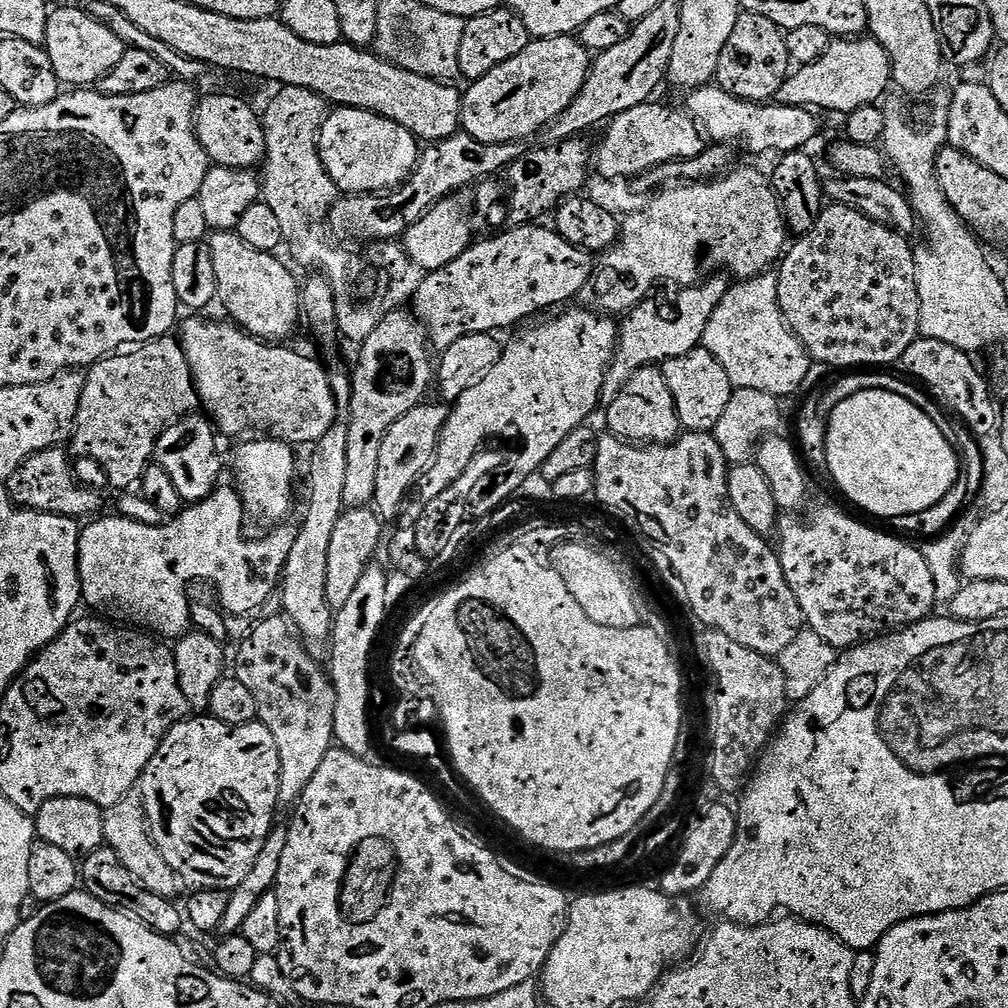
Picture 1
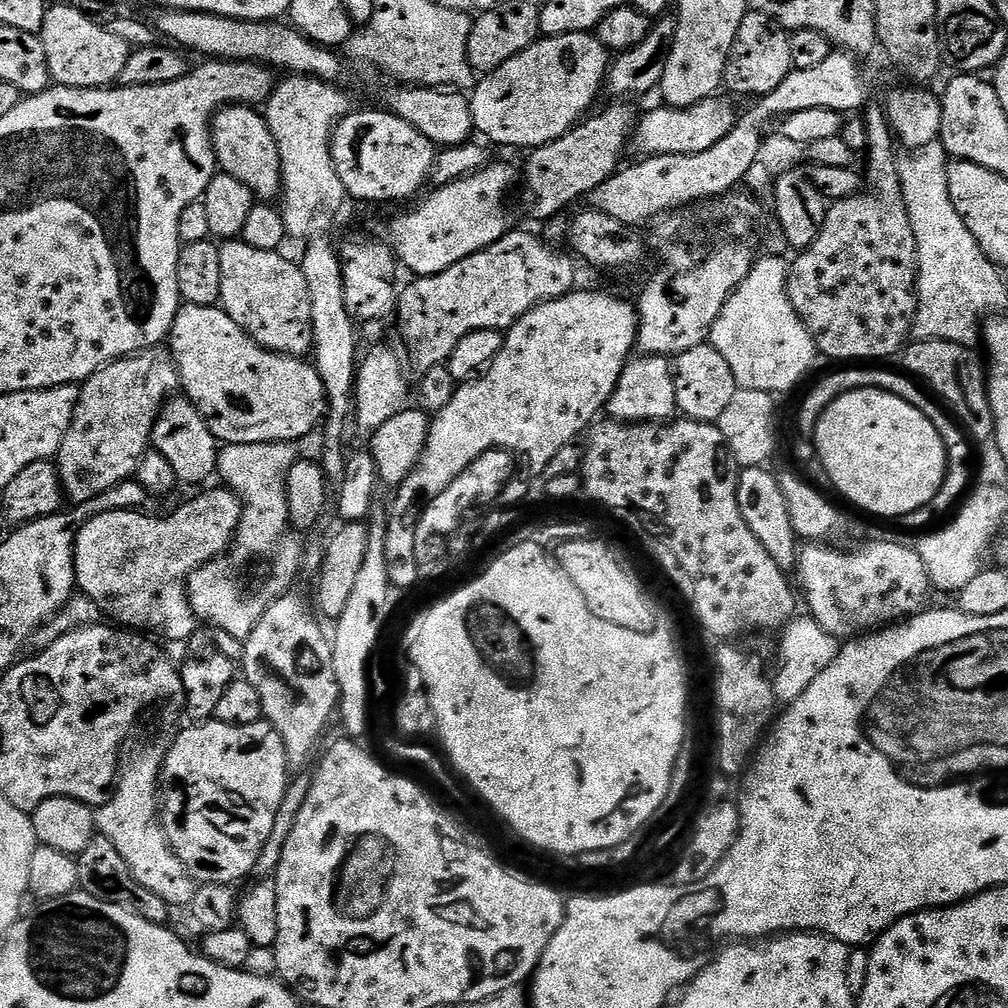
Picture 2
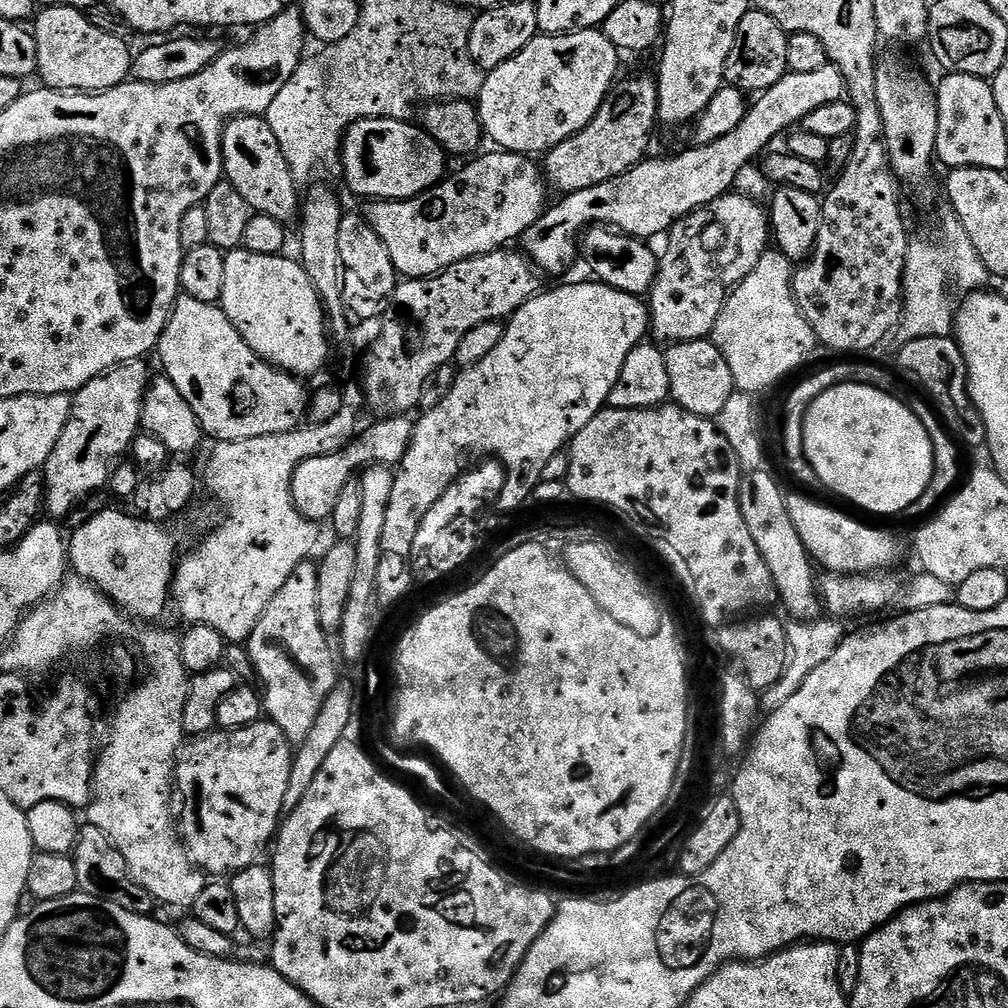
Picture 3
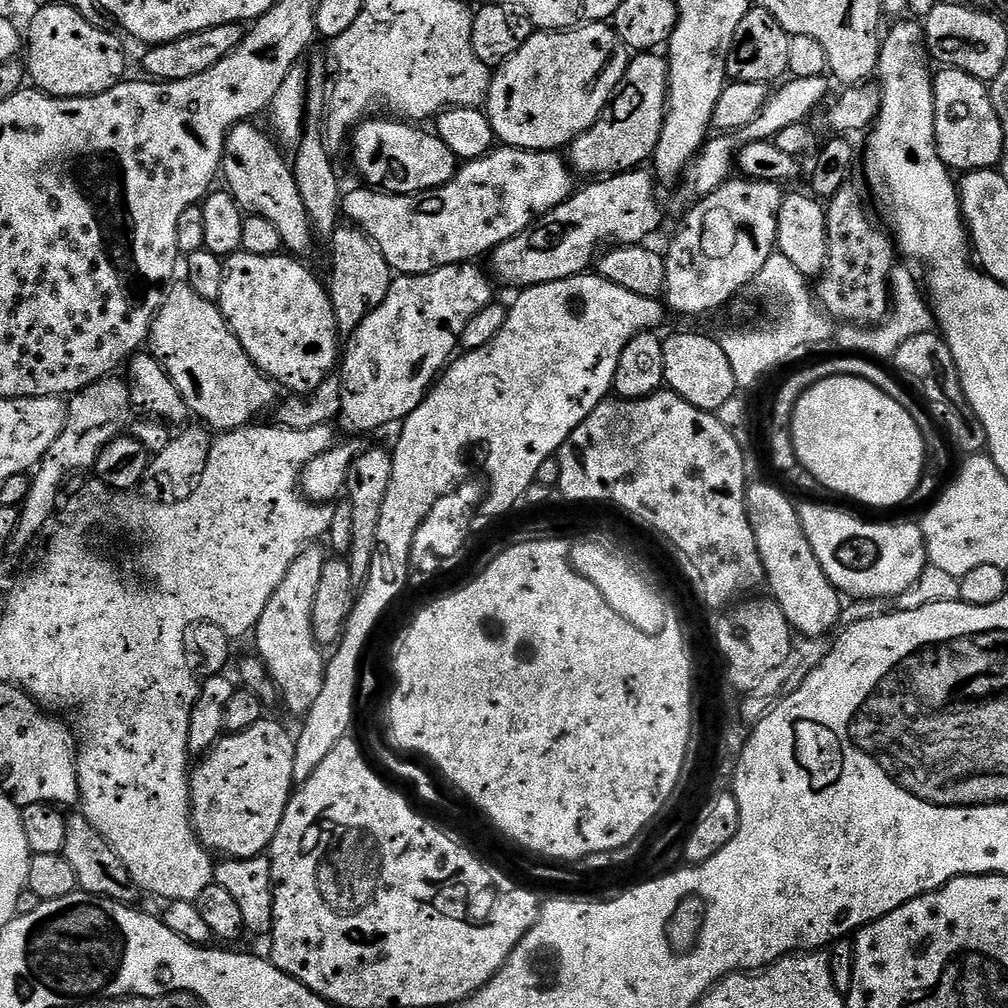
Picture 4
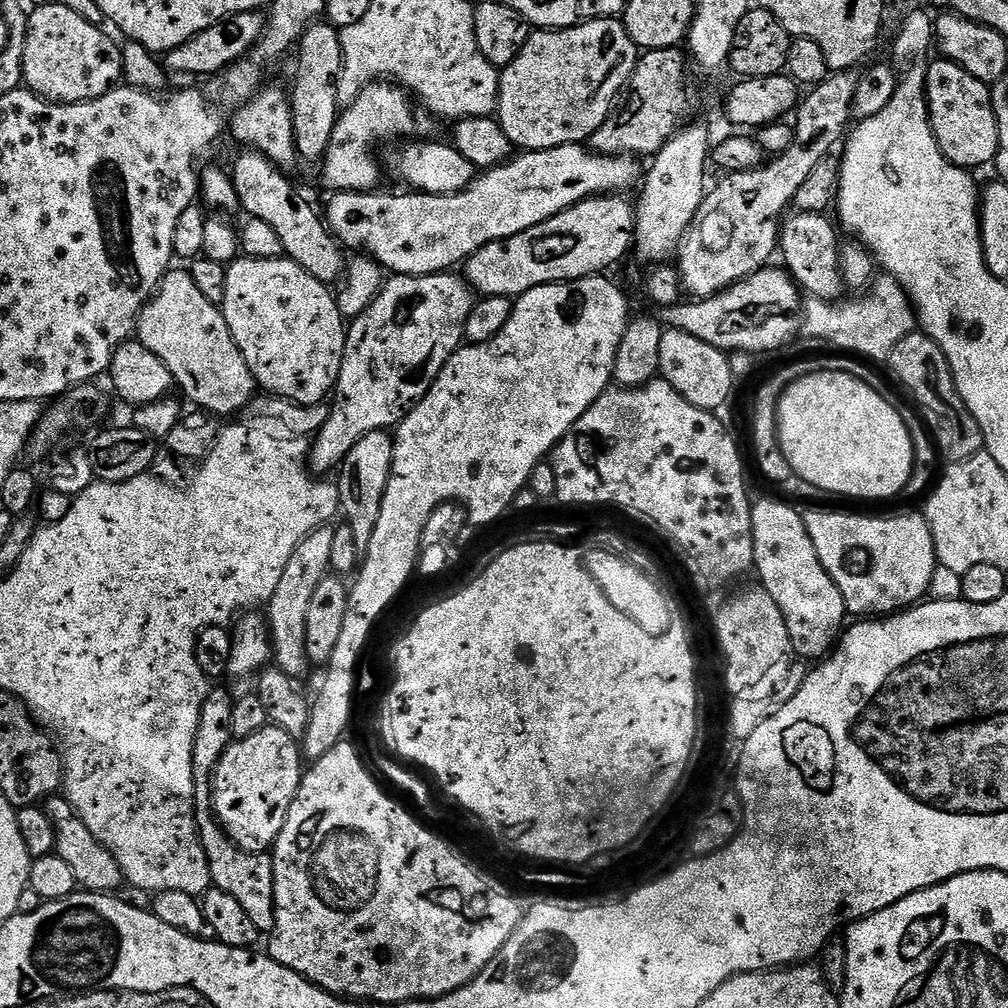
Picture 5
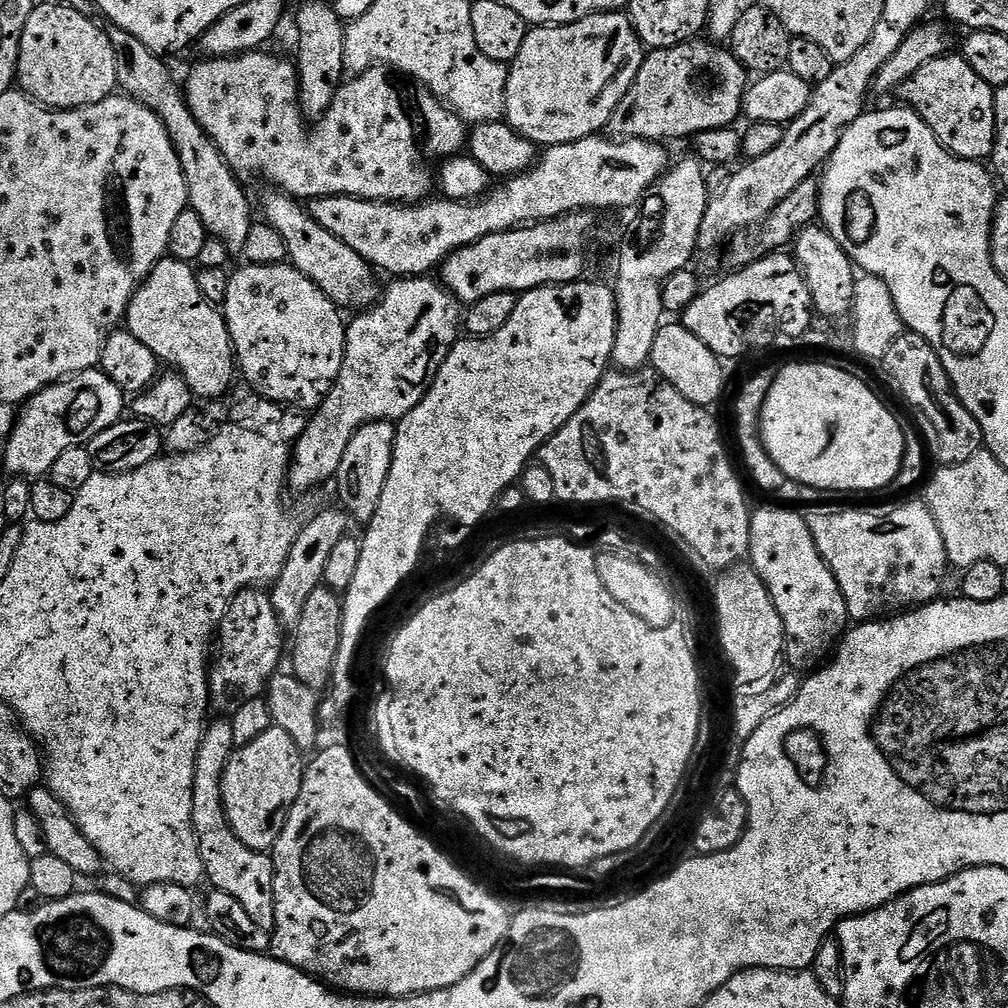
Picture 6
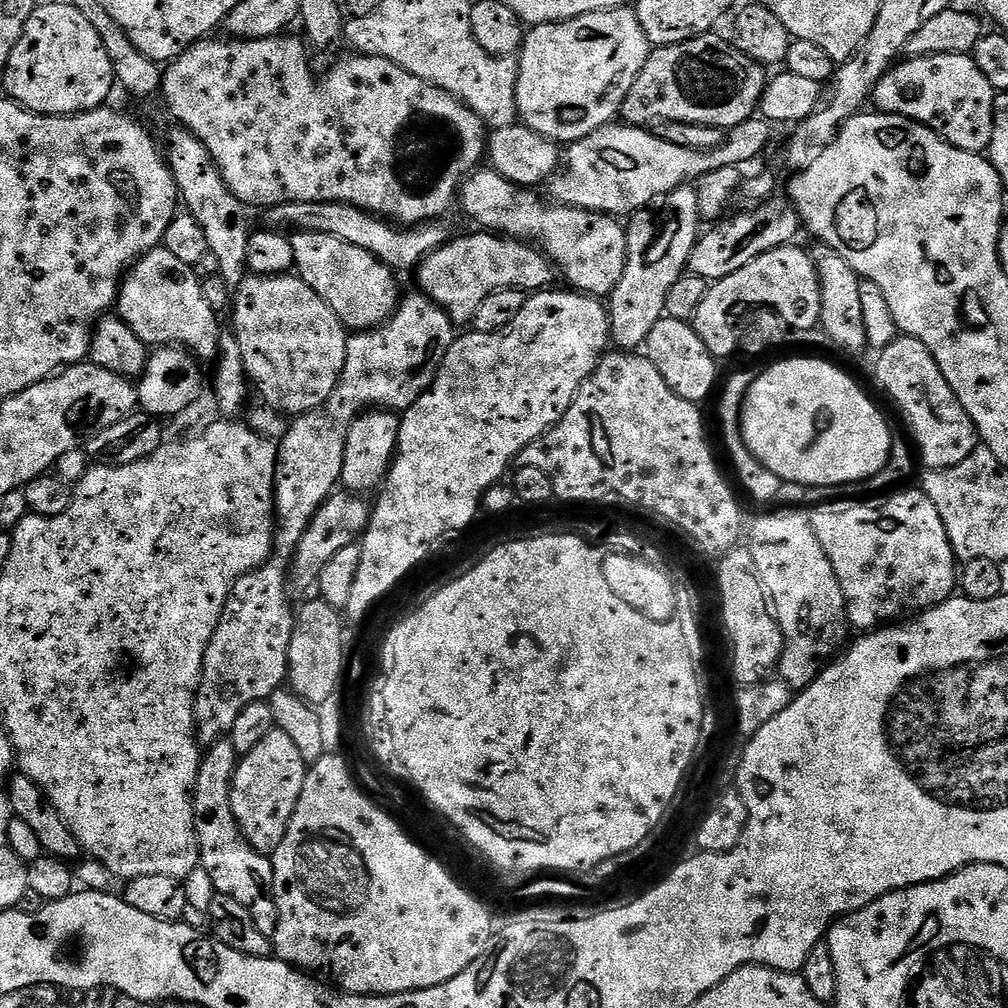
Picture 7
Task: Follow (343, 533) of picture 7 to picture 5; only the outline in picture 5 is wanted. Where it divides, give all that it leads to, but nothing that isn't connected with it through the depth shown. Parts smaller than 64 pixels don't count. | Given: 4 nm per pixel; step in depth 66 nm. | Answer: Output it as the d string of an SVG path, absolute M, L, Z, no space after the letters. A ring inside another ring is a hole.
M328 526L317 528L309 536L302 538L294 554L290 554L290 562L286 562L286 570L278 582L278 590L274 590L266 605L275 667L293 678L300 678L300 675L310 668L306 654L306 613L310 606L310 597L313 596L318 582L322 582L322 578L329 575L332 567L330 549L333 542L334 531Z

